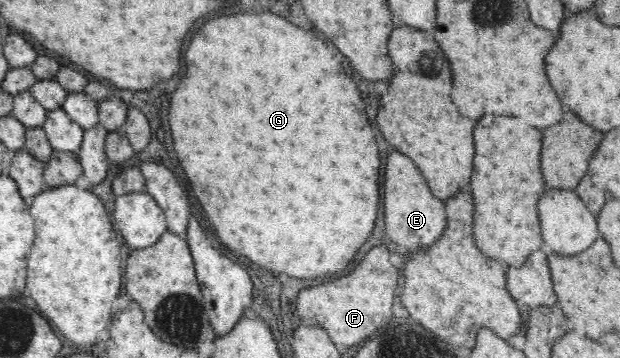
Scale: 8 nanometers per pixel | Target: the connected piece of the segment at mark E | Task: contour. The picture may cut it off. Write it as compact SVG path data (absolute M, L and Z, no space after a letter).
M393 150L389 152L385 166L383 204L387 239L397 244L401 252L427 249L427 246L439 240L446 229L448 220L444 202L431 192L426 178L420 173L419 167L411 162L411 158Z

